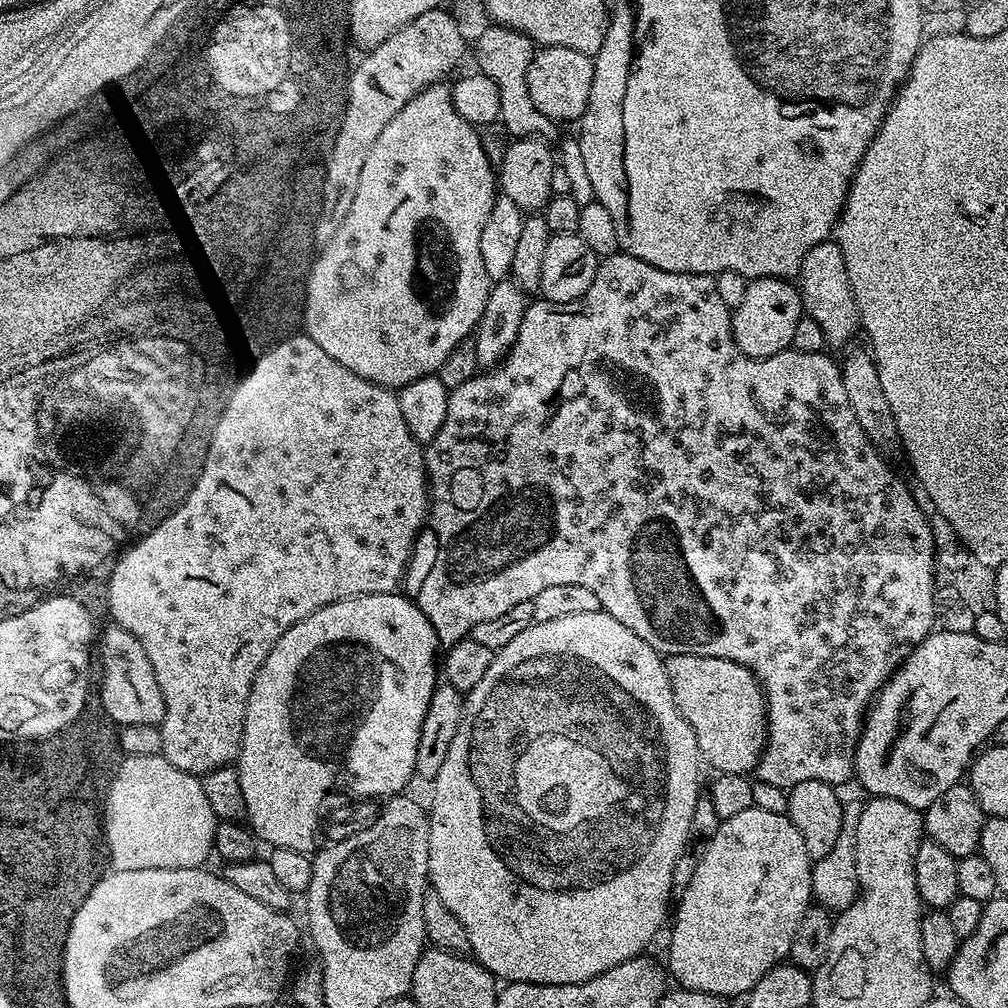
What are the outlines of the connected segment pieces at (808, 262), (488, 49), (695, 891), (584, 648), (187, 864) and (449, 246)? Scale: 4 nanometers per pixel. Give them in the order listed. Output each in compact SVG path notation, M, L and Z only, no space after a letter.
M835 239L822 241L806 258L802 258L802 266L798 273L798 287L803 315L814 318L818 326L822 326L825 345L844 344L860 328L858 306L854 302L854 294L850 290L850 278L846 274L846 258L842 258L842 250Z
M491 27L482 29L476 40L475 67L498 86L499 123L503 124L509 137L552 142L558 128L557 121L546 118L546 114L542 114L542 110L538 110L534 102L530 102L528 64L534 55L532 39L523 36L521 32L513 31L512 28Z
M760 808L742 810L734 818L715 825L716 833L706 840L706 854L690 878L690 886L679 893L680 905L675 905L676 921L670 924L672 941L666 949L666 968L671 979L681 988L702 990L725 998L743 997L775 964L788 960L790 942L798 931L798 922L813 903L813 861L806 854L802 834L785 814L772 814Z
M606 611L591 612L590 614L566 614L566 618L554 618L554 622L533 622L529 628L522 630L511 642L506 642L493 655L490 670L482 677L482 682L474 686L474 690L466 693L464 713L458 726L458 734L454 734L454 742L450 742L450 754L446 754L446 762L442 762L442 770L438 770L434 787L436 793L432 796L430 804L430 827L428 830L428 875L431 887L450 906L450 910L466 926L466 934L470 938L471 955L483 964L493 976L504 982L517 984L581 984L630 958L641 955L651 945L654 934L665 927L664 915L669 915L668 899L674 896L672 879L674 866L678 862L678 854L682 854L684 845L689 843L688 831L692 828L692 819L696 816L696 803L702 800L702 784L700 788L700 768L702 757L698 750L698 742L694 738L694 730L682 718L678 706L674 702L674 694L670 690L668 675L664 669L664 660L661 653L655 652L634 630L626 630L618 618L614 618Z
M162 754L121 759L105 797L104 815L110 822L114 860L122 870L199 868L213 851L213 836L218 821L202 791L199 777L178 770Z
M441 82L424 88L386 124L385 129L379 134L377 141L371 147L370 154L362 164L362 178L358 178L358 194L354 194L354 202L346 218L338 226L330 242L323 245L318 255L311 261L304 294L304 319L307 321L308 337L318 342L318 346L322 346L322 350L326 350L330 358L342 362L346 370L360 373L372 384L403 386L412 380L433 375L442 366L442 362L446 362L449 349L454 349L463 340L469 339L475 333L476 326L482 318L482 310L486 306L490 287L486 266L482 266L482 229L486 226L490 210L493 209L497 192L496 172L486 158L485 151L482 150L480 133L457 114L452 101L451 87Z

